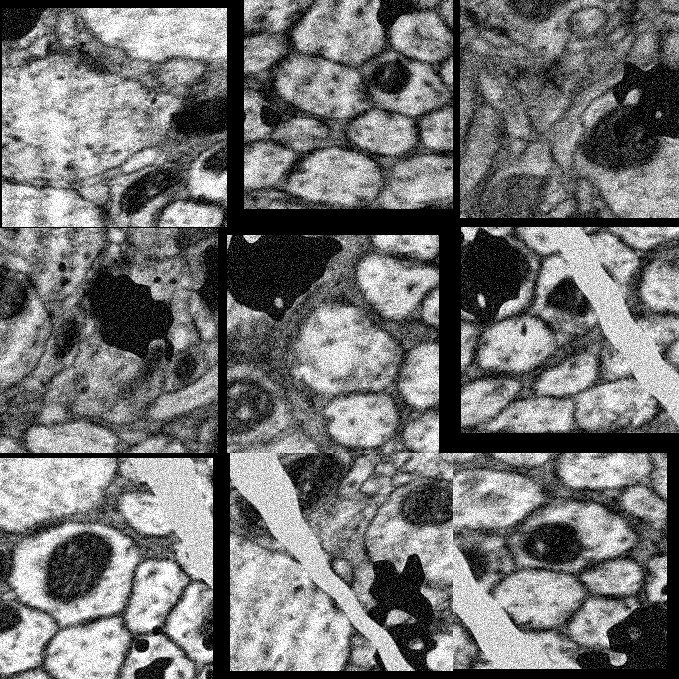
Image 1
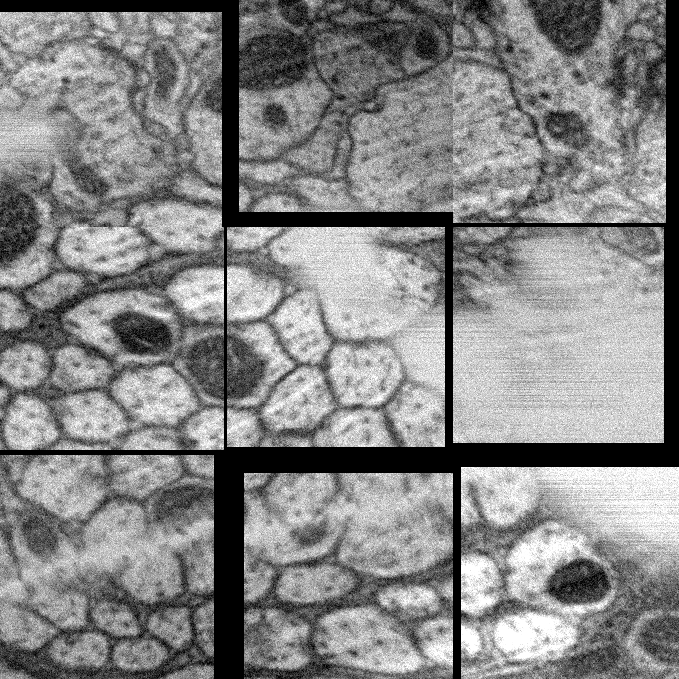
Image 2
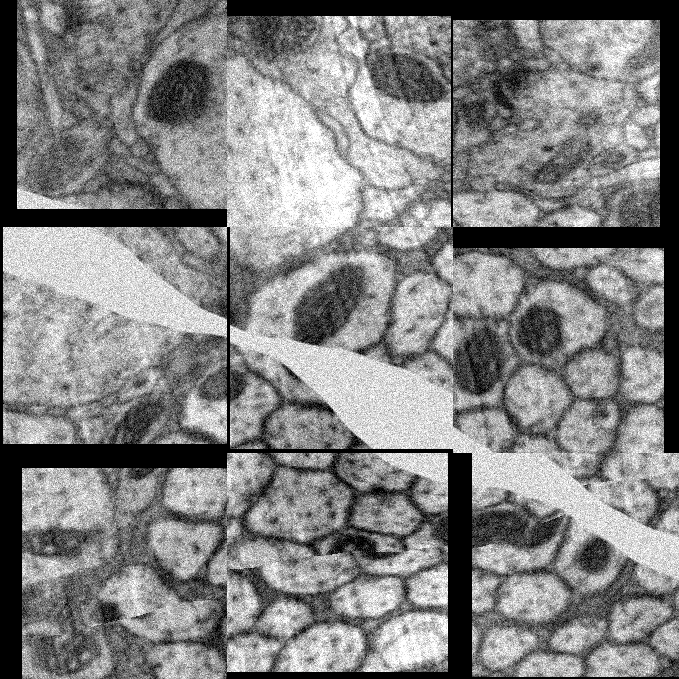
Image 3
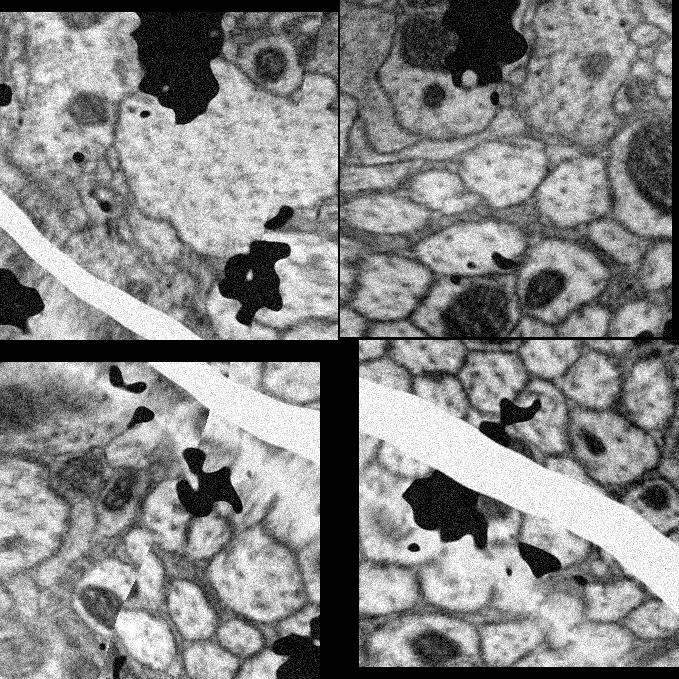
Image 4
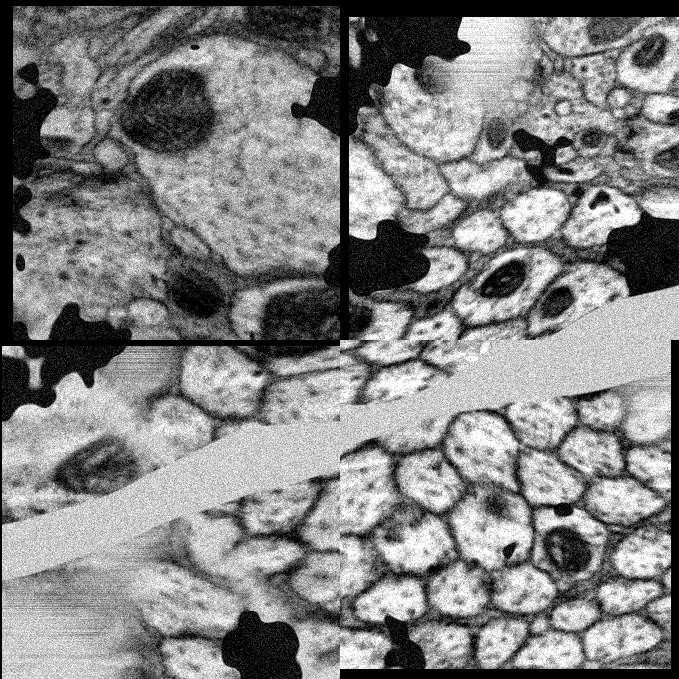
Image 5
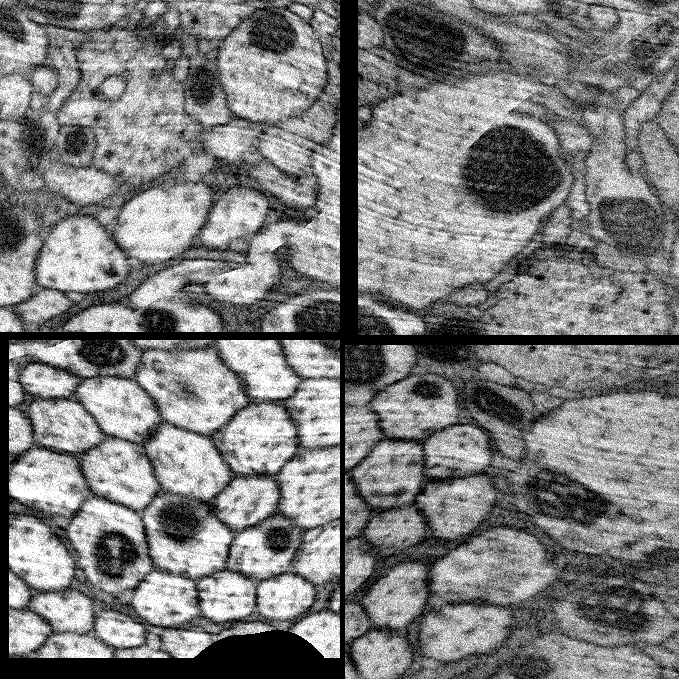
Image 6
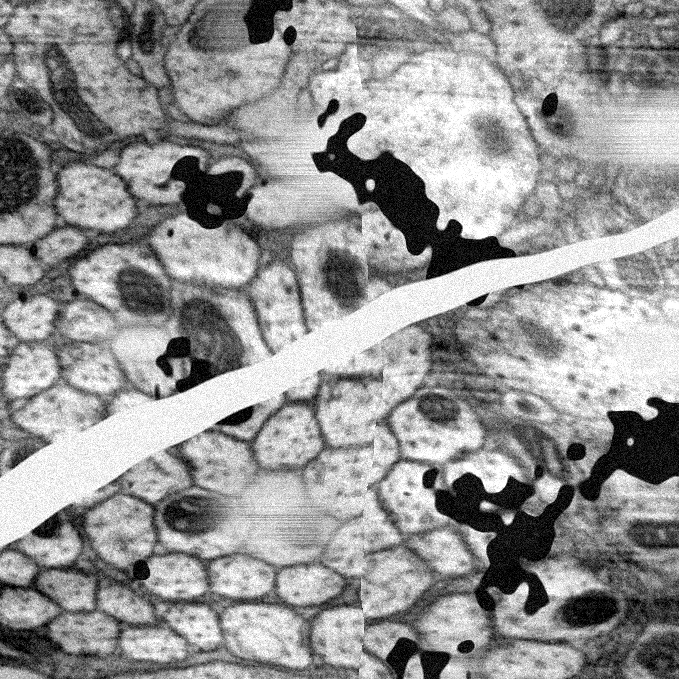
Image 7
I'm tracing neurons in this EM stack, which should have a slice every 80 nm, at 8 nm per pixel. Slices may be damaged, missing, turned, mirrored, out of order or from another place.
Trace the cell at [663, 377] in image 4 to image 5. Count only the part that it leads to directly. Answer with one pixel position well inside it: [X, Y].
[658, 470]

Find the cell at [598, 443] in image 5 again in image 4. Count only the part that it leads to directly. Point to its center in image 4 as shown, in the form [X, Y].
[595, 382]

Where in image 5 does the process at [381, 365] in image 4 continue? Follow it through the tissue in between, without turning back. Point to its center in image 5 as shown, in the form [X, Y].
[356, 492]

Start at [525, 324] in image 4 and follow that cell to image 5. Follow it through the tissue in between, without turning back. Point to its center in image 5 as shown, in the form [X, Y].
[539, 417]

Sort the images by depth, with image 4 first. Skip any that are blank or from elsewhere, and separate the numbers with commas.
4, 2, 7, 3, 1, 6, 5

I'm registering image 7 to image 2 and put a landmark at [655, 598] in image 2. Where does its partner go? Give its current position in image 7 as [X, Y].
[666, 617]

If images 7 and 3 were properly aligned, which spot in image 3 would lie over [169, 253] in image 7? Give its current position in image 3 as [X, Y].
[503, 285]

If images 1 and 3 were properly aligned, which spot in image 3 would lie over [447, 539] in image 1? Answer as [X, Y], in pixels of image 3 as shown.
[431, 116]

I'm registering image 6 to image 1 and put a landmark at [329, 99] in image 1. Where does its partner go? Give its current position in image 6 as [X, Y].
[335, 556]

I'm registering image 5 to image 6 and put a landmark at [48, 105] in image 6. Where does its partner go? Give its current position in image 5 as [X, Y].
[618, 112]

